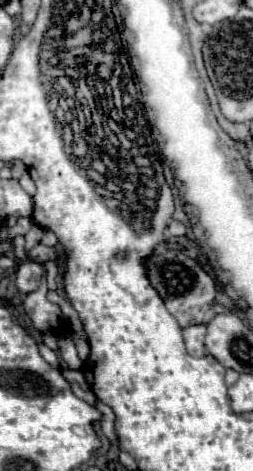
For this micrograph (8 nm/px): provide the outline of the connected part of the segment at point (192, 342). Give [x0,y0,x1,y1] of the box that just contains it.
[183,325,207,357]

